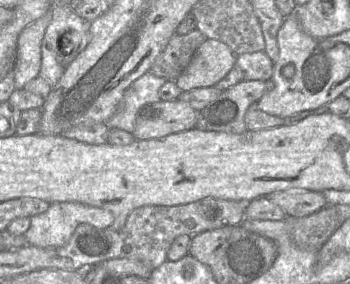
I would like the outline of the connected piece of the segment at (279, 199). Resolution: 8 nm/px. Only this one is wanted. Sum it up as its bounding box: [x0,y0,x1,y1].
[266,191,327,217]

